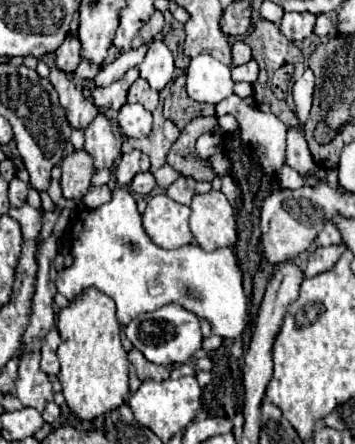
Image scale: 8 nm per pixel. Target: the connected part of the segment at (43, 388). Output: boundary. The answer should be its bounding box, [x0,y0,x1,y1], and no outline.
[16,353,54,413]

